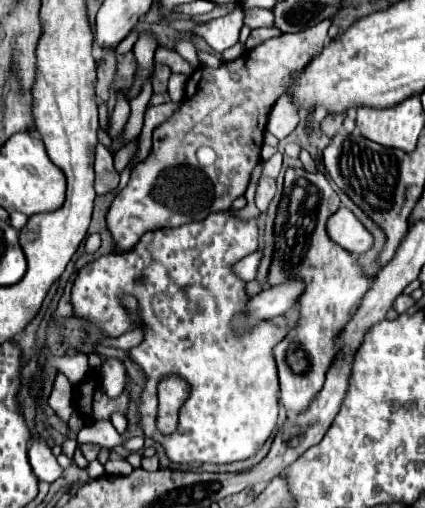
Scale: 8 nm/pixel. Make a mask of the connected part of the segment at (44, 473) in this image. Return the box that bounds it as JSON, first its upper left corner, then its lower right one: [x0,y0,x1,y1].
[28,441,62,483]

